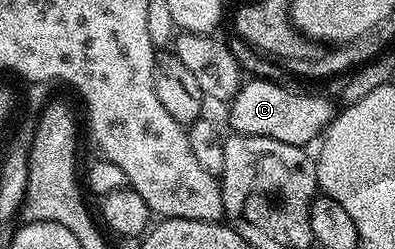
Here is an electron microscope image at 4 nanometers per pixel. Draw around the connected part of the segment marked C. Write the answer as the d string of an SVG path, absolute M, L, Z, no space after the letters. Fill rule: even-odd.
M246 80L233 96L228 109L230 130L233 133L279 139L279 143L302 147L308 146L308 141L316 142L335 116L335 108L327 98L316 97L313 93L296 93L273 81Z

